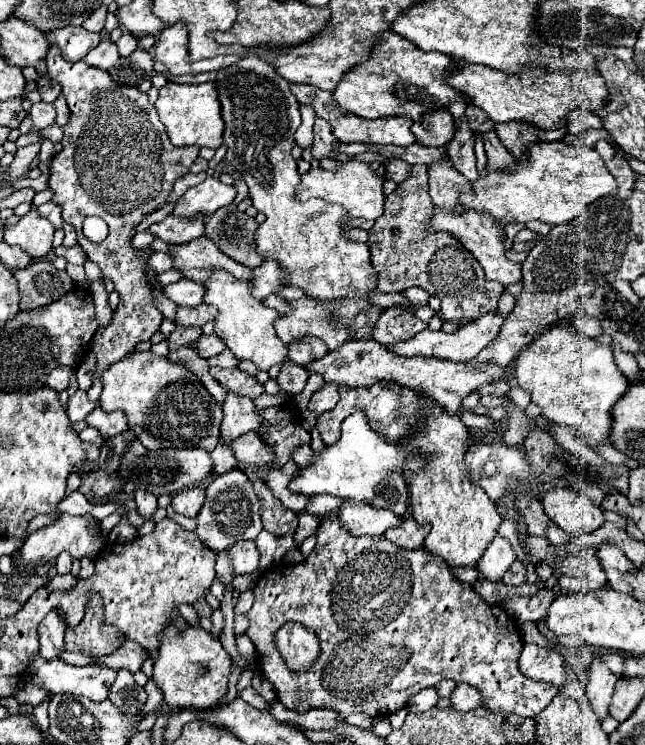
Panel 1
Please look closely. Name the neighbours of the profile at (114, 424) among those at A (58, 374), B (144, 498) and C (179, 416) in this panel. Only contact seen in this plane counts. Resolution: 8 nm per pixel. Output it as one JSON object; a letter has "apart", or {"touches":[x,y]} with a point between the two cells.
{"A":"apart","B":"apart","C":{"touches":[114,410]}}

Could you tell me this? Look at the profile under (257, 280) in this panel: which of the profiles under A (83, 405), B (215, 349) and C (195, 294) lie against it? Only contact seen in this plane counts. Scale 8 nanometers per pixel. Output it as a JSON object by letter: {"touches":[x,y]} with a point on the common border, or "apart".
{"A":"apart","B":"apart","C":"apart"}

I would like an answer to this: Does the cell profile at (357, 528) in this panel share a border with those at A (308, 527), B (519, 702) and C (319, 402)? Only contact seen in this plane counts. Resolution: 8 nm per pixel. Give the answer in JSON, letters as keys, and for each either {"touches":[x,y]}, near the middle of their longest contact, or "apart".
{"A":"apart","B":{"touches":[350,532]},"C":"apart"}

